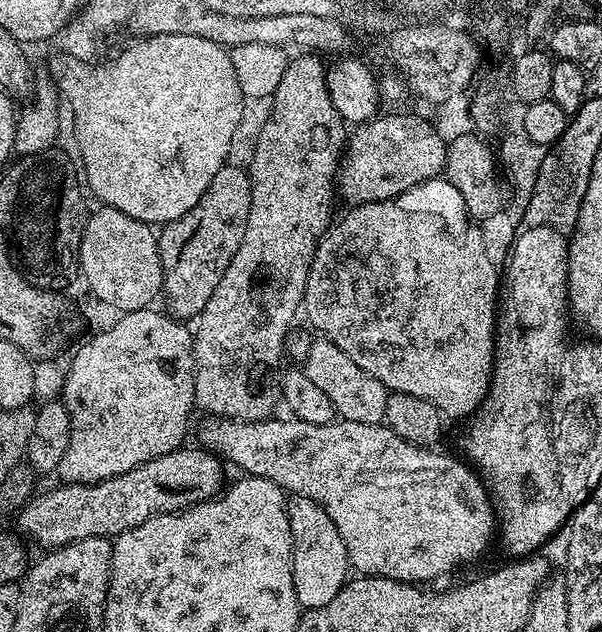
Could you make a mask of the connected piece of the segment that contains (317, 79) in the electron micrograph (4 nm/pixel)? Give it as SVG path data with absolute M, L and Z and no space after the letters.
M298 54L289 61L276 86L272 95L274 109L270 112L270 121L258 136L254 161L248 164L252 202L248 222L244 226L244 238L240 238L240 250L236 250L232 262L228 262L224 278L220 278L212 298L208 298L204 310L196 317L198 329L195 327L192 332L194 406L199 413L210 412L206 414L214 418L268 420L275 415L274 407L280 404L279 385L270 384L270 379L273 376L275 379L283 363L282 343L286 340L286 331L294 315L297 312L299 315L302 296L306 293L306 279L316 247L316 235L310 228L325 229L331 223L330 203L336 200L336 184L331 177L329 180L326 176L306 176L303 180L297 180L289 176L289 172L301 164L337 165L348 139L348 125L336 106L332 106L326 81L327 65L322 64L322 60L323 57L318 54Z

